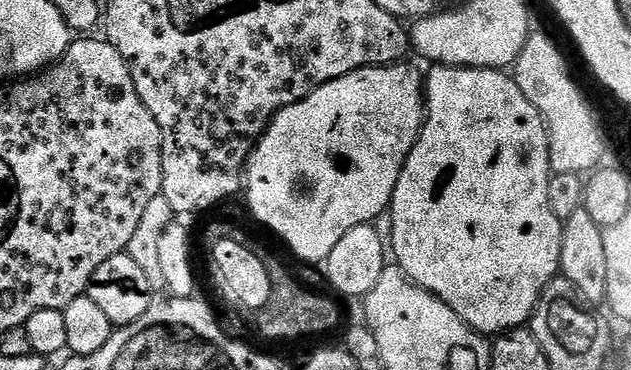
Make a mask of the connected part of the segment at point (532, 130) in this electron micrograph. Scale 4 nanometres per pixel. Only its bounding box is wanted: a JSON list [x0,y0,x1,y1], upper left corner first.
[390,64,564,336]

